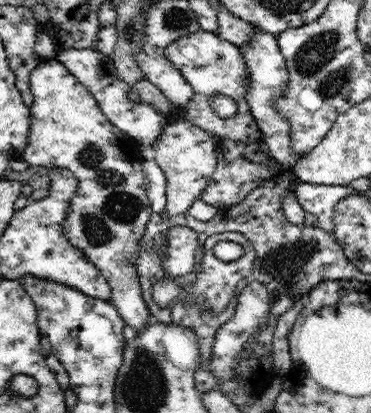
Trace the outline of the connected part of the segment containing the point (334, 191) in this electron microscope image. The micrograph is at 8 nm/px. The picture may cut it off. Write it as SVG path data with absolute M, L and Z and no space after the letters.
M300 181L295 188L295 195L305 212L315 214L319 226L330 236L336 236L336 209L338 202L355 190L349 186L311 184Z

